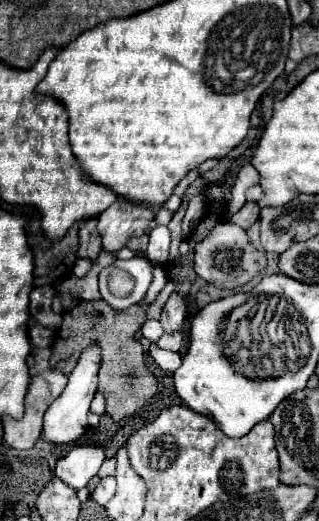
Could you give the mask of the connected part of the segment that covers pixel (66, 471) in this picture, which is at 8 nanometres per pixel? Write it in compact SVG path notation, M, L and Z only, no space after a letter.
M75 446L67 456L57 462L55 476L65 480L75 490L81 490L89 484L93 476L97 476L101 464L105 460L105 452L99 446Z

